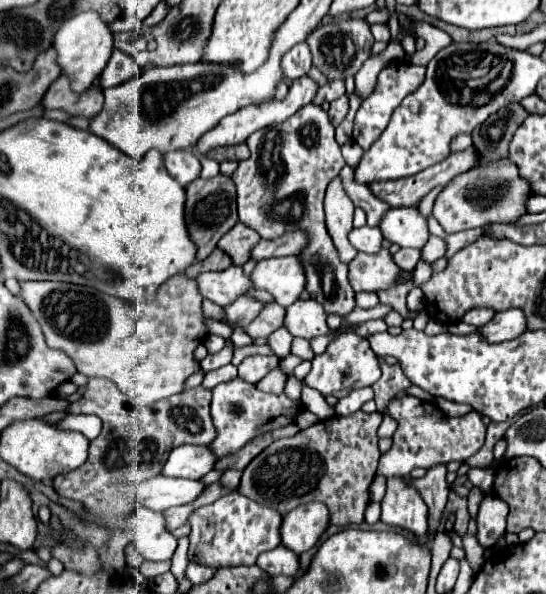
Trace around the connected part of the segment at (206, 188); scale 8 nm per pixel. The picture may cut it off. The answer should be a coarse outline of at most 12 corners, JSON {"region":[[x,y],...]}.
{"region":[[231,176],[197,178],[185,220],[197,260],[239,222]]}

